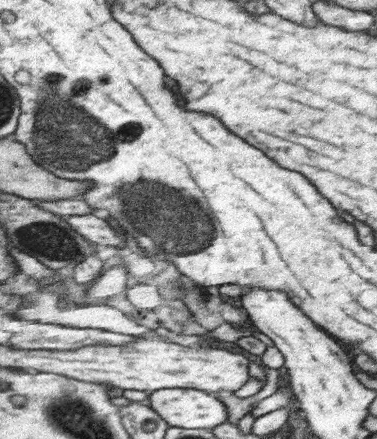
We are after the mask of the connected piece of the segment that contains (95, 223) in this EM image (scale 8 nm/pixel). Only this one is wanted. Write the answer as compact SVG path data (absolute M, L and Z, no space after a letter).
M93 213L79 216L68 216L69 224L78 230L82 236L95 244L120 248L124 245L124 237L105 221L95 217Z

